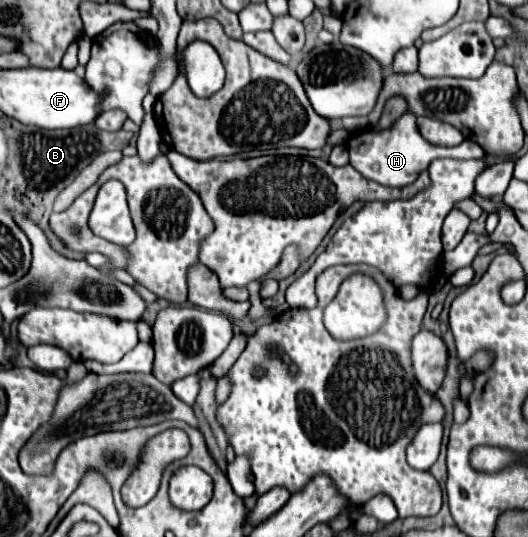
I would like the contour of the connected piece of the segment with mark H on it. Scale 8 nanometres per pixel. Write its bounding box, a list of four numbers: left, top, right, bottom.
[348,111,484,187]

